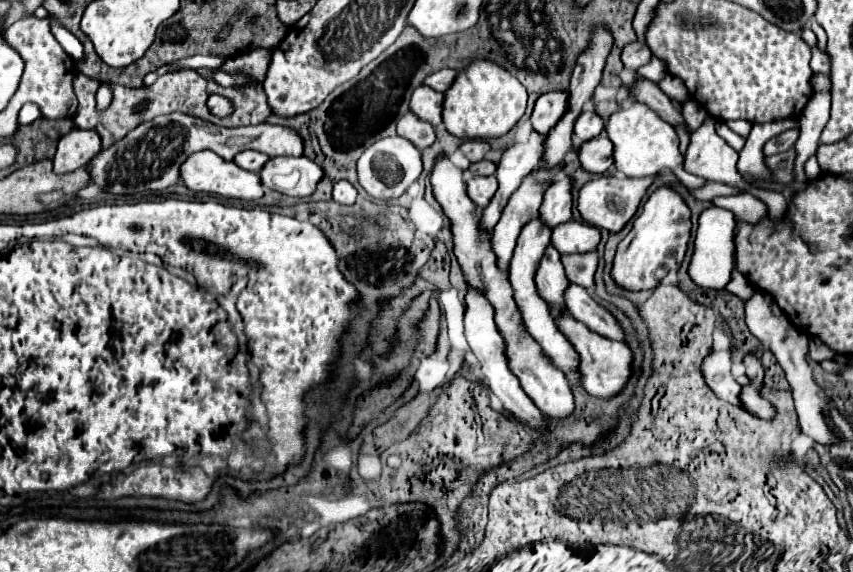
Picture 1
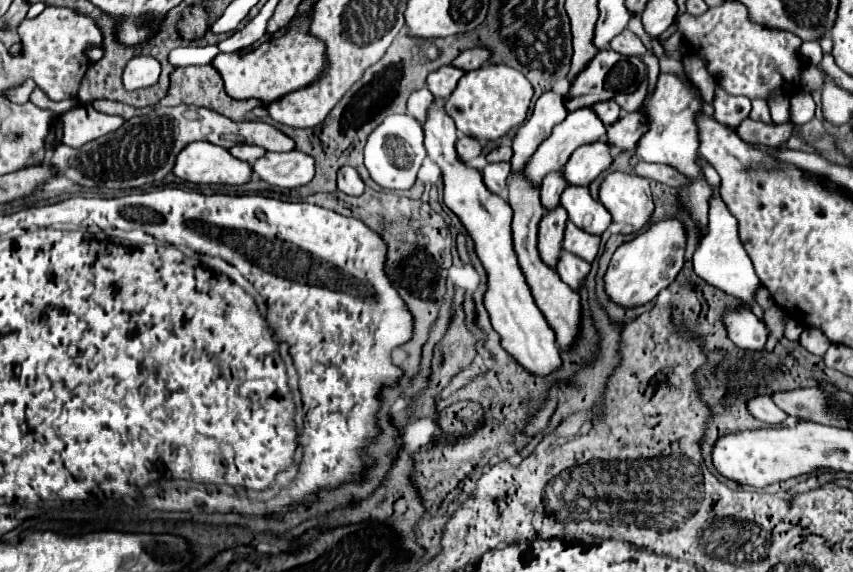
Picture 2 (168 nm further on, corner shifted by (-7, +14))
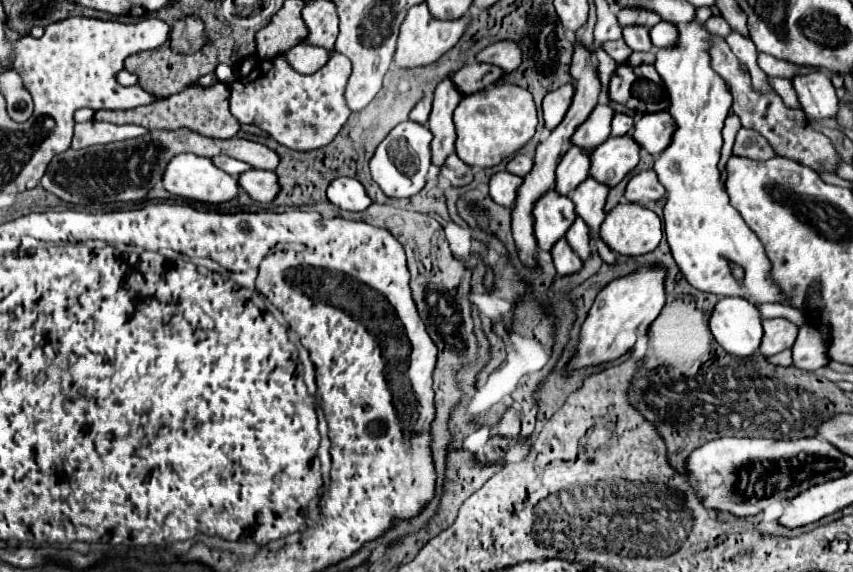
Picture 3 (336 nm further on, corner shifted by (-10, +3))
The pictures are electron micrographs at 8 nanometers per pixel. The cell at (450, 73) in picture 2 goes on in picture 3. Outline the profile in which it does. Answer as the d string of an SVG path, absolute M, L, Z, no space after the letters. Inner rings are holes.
M471 63L471 65L461 67L453 75L453 85L457 85L457 91L461 91L461 95L469 95L469 93L481 91L489 83L495 83L501 75L503 75L503 71L499 71L493 65Z

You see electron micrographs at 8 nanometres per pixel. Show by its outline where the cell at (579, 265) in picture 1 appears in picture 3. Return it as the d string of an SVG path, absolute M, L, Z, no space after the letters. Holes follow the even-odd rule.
M575 219L575 223L571 225L571 229L567 231L565 235L569 247L573 247L573 251L583 259L587 261L591 257L591 245L589 245L589 229L585 225L583 219Z

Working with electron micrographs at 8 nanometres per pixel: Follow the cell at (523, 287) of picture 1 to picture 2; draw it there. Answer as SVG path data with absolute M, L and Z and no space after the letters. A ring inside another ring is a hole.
M556 170L556 172L550 172L548 176L544 176L542 190L540 190L544 210L550 210L550 208L560 204L560 196L562 196L562 190L566 186L568 186L568 182L566 182L562 170Z

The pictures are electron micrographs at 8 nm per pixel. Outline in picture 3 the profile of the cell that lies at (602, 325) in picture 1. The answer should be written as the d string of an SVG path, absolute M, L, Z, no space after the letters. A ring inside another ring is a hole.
M559 239L553 245L551 255L553 255L553 263L555 263L555 269L557 269L559 277L573 275L573 273L577 273L583 267L583 261L573 253L573 249L567 245L565 239Z

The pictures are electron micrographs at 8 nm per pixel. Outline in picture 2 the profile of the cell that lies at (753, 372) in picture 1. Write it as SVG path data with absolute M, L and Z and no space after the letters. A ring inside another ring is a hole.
M732 308L722 314L722 324L728 338L742 350L762 350L768 338L768 330L748 308Z

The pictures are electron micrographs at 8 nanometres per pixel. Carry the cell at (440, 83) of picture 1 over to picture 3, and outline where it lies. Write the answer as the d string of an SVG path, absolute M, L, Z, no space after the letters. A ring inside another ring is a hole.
M499 41L499 43L485 47L481 53L477 53L475 59L481 63L489 63L489 65L499 67L503 73L509 73L519 67L521 51L519 51L517 43L513 43L513 41Z

